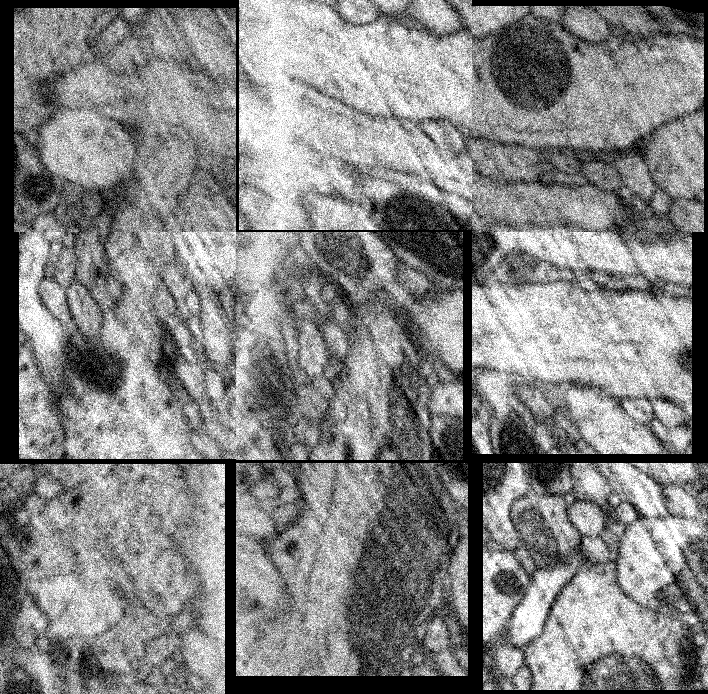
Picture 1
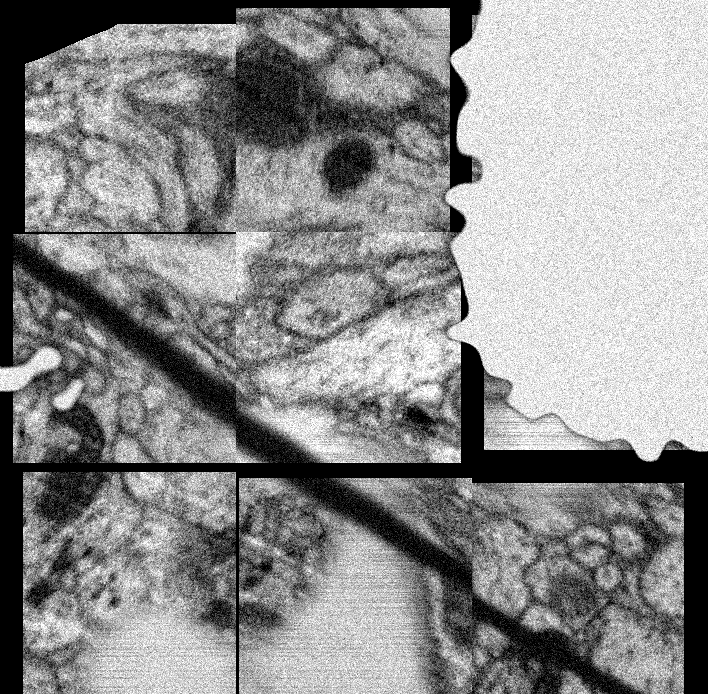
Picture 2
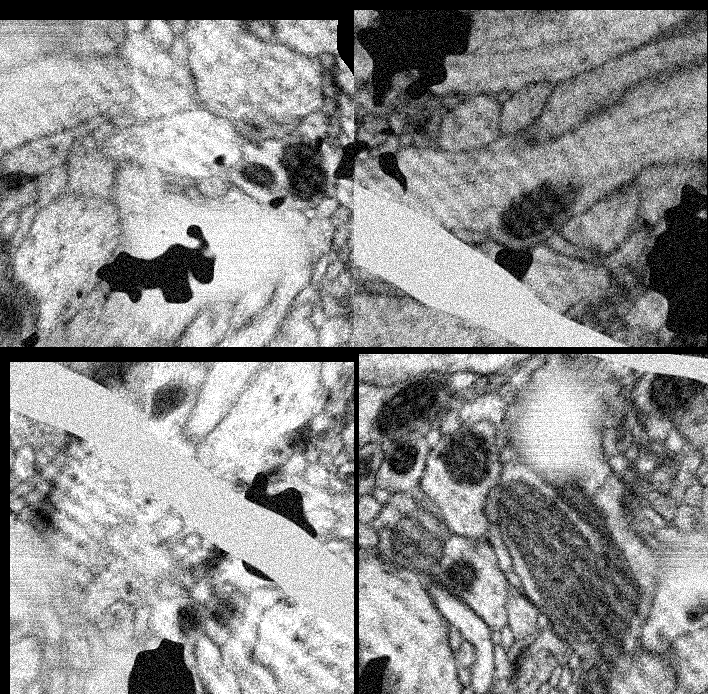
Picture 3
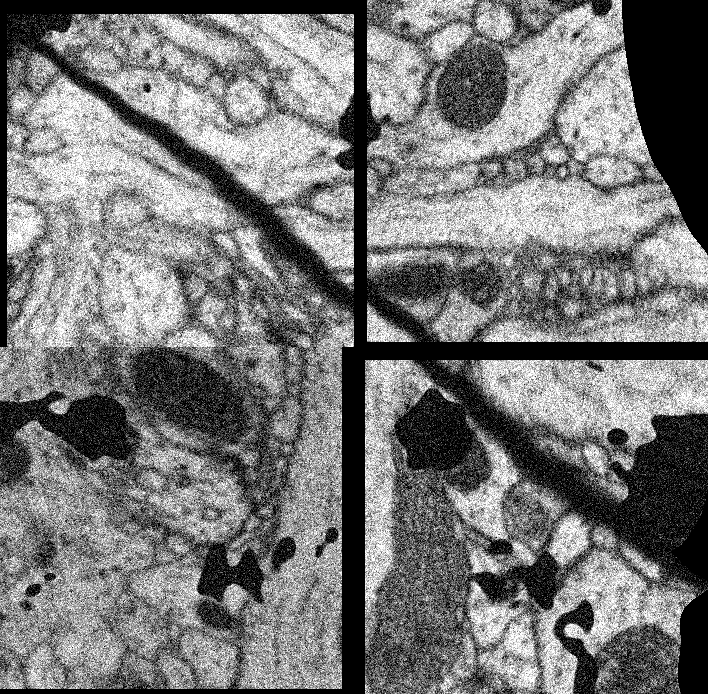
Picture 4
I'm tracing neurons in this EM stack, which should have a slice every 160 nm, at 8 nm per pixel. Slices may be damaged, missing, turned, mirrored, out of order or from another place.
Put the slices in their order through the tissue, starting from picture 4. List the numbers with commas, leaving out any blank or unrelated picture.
4, 1, 3, 2

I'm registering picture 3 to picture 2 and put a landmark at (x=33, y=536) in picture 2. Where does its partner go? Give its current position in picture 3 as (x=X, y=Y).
(x=285, y=469)

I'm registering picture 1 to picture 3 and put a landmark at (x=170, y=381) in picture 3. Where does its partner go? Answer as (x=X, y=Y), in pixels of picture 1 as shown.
(x=113, y=369)

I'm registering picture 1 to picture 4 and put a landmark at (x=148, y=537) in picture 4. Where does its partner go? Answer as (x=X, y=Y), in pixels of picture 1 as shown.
(x=177, y=473)

